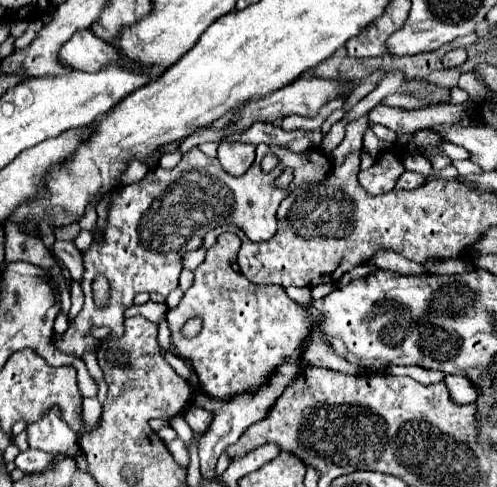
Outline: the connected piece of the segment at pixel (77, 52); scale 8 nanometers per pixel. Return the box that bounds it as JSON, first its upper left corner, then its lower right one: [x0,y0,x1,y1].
[58,31,116,71]

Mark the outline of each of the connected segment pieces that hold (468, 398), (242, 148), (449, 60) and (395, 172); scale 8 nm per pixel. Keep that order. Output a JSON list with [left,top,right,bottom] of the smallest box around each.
[[446,375,478,403],[218,143,254,175],[444,49,466,69],[358,151,406,193]]

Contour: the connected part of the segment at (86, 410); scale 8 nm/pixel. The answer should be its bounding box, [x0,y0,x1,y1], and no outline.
[82,398,102,429]

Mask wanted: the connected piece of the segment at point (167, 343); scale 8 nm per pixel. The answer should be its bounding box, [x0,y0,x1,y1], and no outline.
[158,319,192,367]

